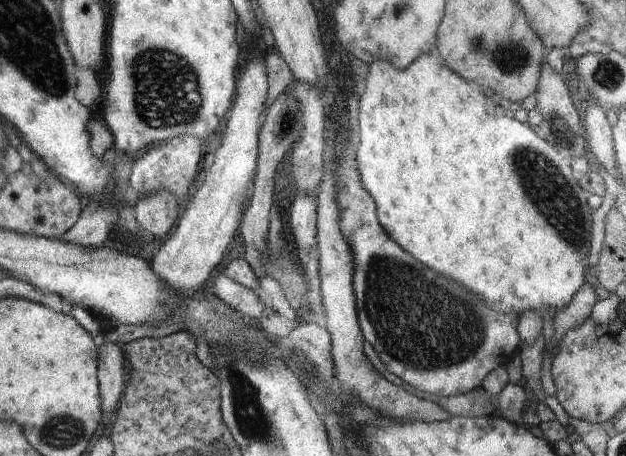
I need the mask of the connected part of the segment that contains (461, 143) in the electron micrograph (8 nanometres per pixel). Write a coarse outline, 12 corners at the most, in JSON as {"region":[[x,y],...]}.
{"region":[[436,53],[369,65],[381,225],[493,309],[564,310],[589,194]]}

